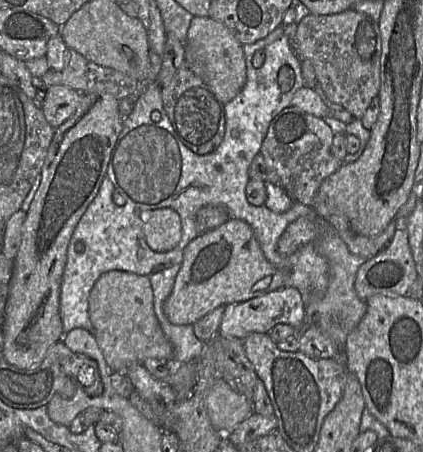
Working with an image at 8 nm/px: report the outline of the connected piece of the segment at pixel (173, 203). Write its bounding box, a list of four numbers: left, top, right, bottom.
[59,25,329,364]

